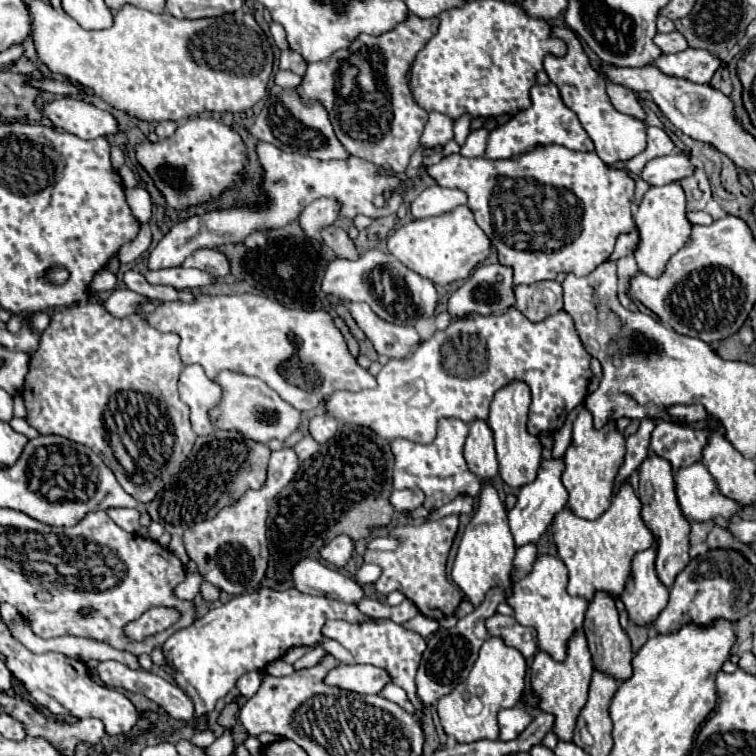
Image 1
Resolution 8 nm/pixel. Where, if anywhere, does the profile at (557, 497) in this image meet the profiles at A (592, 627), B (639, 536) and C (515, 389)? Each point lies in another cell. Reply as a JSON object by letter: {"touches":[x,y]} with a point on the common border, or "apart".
{"A":"apart","B":{"touches":[556,514]},"C":{"touches":[535,477]}}

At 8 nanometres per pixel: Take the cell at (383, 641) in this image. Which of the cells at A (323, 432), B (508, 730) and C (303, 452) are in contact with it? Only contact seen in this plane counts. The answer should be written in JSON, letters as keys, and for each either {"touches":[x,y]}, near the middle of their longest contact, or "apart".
{"A":"apart","B":"apart","C":"apart"}

